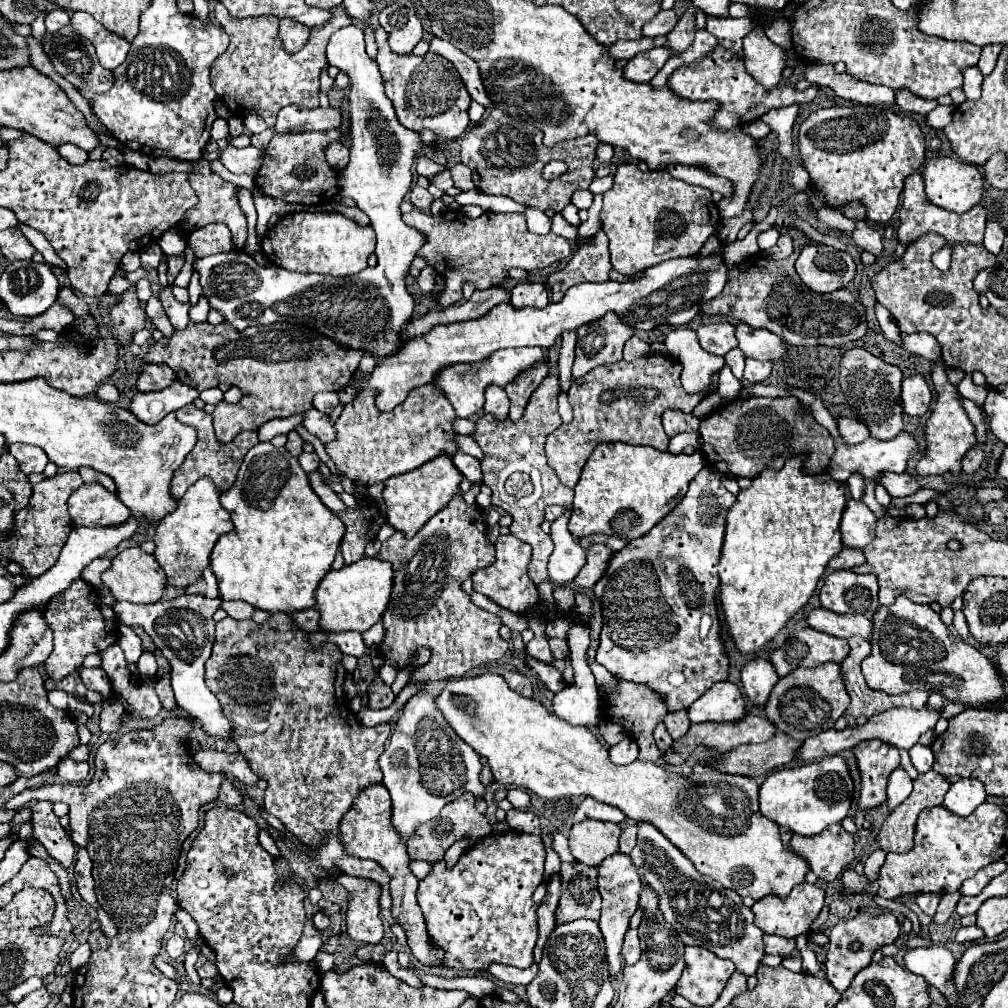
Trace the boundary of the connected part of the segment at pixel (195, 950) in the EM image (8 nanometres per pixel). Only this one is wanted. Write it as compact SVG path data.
M191 947L187 951L187 955L185 955L185 961L183 961L185 971L187 971L187 975L189 975L189 979L191 979L193 985L199 985L199 975L197 975L197 969L195 969L197 959L199 959L199 947Z

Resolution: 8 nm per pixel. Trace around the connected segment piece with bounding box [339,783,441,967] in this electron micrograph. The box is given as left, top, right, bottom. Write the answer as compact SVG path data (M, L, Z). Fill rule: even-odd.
M381 783L369 785L355 797L351 809L343 815L343 819L339 823L339 835L341 835L339 839L341 839L347 855L357 857L357 859L377 861L389 873L389 877L391 877L389 887L391 887L391 897L393 897L391 915L403 927L411 953L421 963L439 967L441 965L441 955L439 955L439 959L435 959L435 949L429 945L429 935L425 933L423 913L421 913L421 907L419 907L417 897L415 897L417 877L409 869L411 857L407 853L405 839L395 831L395 827L391 823L391 801L389 801L389 791L385 789L385 785L381 785Z

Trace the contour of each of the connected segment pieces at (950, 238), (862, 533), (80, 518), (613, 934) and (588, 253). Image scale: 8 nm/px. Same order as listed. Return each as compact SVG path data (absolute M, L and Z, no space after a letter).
M915 171L913 175L907 177L905 181L905 189L903 189L903 207L899 211L899 241L905 243L913 243L915 239L919 239L923 233L935 231L939 235L943 235L947 239L947 247L937 251L933 255L933 263L937 269L947 271L949 269L949 261L951 261L951 253L949 247L961 241L969 241L969 243L981 243L983 241L983 231L985 231L985 209L981 205L975 205L969 213L953 213L947 209L941 209L937 205L933 205L927 195L925 195L925 183L923 183L923 175L919 171Z
M849 499L841 519L843 545L863 549L867 543L871 543L875 539L875 521L877 517L863 501Z
M83 483L69 497L69 513L77 527L119 527L131 517L121 499L99 483Z
M617 853L607 857L599 867L599 893L603 897L603 909L601 909L601 919L599 927L605 937L607 945L607 961L609 961L609 971L611 975L619 975L621 971L621 945L623 945L623 935L629 929L629 919L637 911L639 905L639 893L641 893L641 877L637 873L637 867L631 863L629 855Z
M599 231L593 237L591 245L583 245L577 249L573 259L567 263L565 269L549 275L549 287L551 287L551 301L561 301L563 293L567 293L569 287L585 283L585 281L607 281L611 271L609 263L609 251L607 251L607 237L603 231Z

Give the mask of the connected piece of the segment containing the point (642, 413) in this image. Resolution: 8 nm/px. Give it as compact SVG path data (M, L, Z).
M649 353L633 363L619 361L613 365L601 365L589 371L585 377L573 379L567 393L573 407L573 421L553 431L545 443L549 465L555 469L559 481L567 487L575 487L583 465L599 443L621 441L631 445L651 445L659 451L667 451L669 437L663 431L661 413L665 409L693 411L705 397L703 393L685 393L679 381L681 371L683 365L673 357Z

